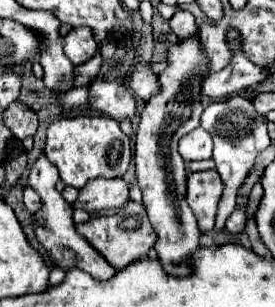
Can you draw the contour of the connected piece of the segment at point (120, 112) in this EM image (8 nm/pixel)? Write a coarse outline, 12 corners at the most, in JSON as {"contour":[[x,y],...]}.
{"contour":[[95,81],[89,105],[115,121],[137,101],[121,81]]}

